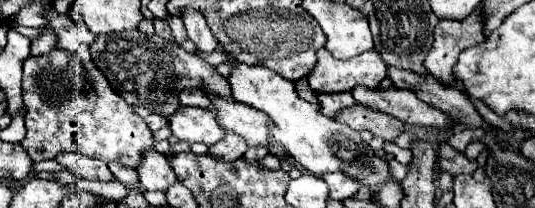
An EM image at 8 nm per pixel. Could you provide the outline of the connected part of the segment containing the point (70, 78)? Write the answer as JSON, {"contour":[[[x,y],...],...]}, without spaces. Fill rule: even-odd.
{"contour":[[[51,50],[49,54],[27,58],[23,62],[23,102],[27,106],[27,136],[21,140],[21,146],[33,162],[55,158],[59,152],[79,152],[103,162],[119,162],[123,166],[137,168],[143,160],[143,154],[155,144],[153,132],[145,122],[141,122],[141,116],[135,114],[133,106],[113,92],[111,84],[101,76],[95,64],[85,66],[77,56],[73,56],[73,52]]]}

